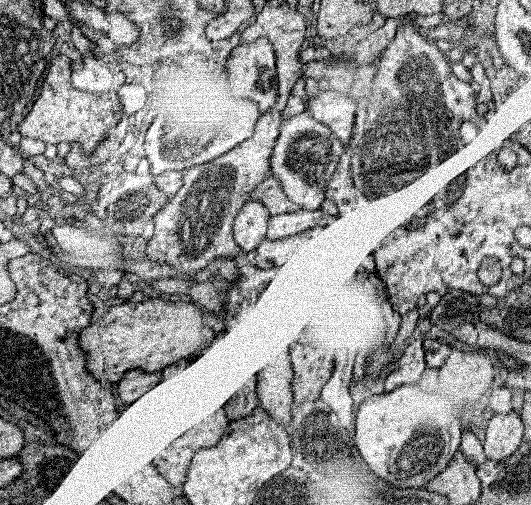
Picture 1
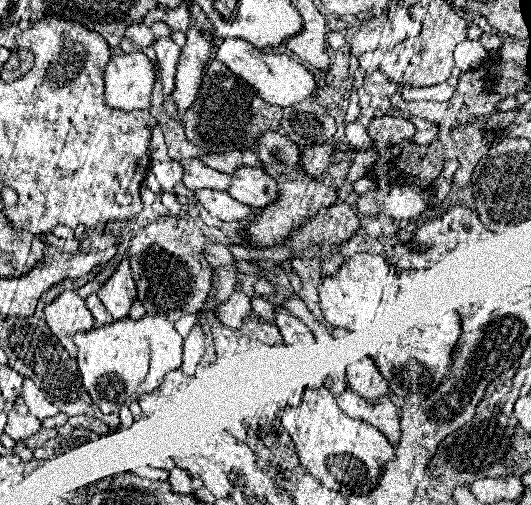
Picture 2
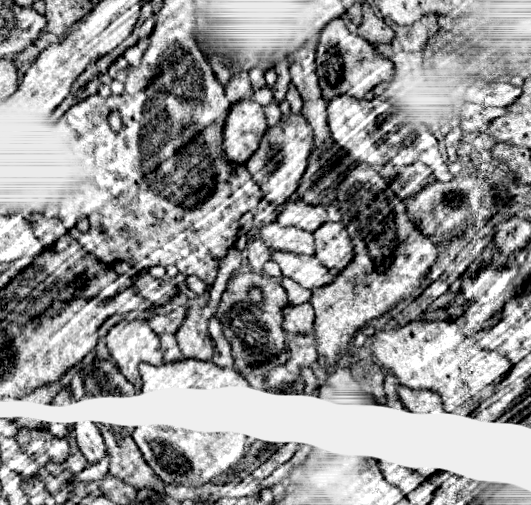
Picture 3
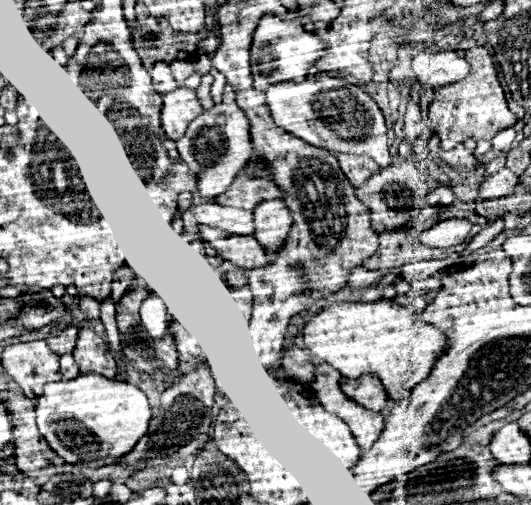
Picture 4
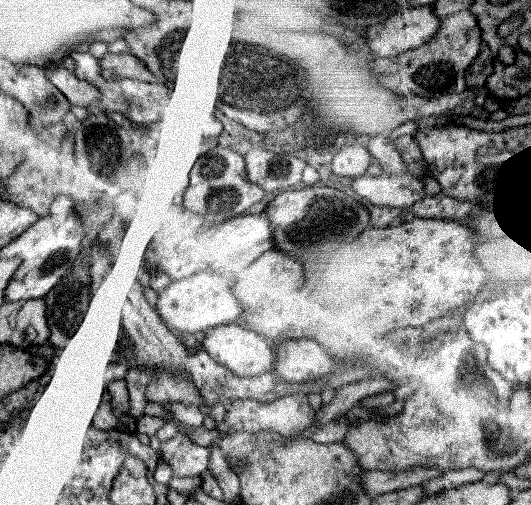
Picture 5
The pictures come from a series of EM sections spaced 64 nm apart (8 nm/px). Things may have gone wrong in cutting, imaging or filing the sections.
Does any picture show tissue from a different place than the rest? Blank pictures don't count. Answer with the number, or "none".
5

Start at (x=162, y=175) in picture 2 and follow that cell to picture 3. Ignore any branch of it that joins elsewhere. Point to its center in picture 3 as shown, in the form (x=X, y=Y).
(x=257, y=255)

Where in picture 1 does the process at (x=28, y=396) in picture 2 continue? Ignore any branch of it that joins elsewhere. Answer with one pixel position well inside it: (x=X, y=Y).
(x=505, y=434)

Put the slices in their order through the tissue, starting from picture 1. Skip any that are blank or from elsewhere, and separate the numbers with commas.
1, 4, 3, 2

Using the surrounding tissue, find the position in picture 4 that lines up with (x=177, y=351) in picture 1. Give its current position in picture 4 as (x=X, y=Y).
(x=329, y=349)

